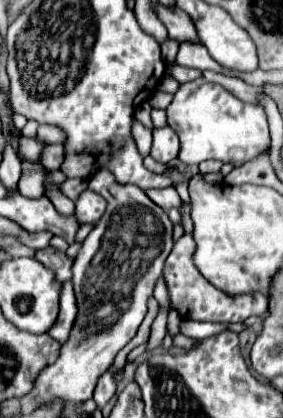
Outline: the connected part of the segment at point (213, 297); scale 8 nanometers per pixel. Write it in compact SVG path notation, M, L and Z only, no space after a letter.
M183 234L169 258L165 261L165 270L163 276L167 280L167 288L169 288L169 296L171 296L171 308L175 308L181 316L185 316L189 312L189 318L199 320L199 322L243 322L249 316L263 316L267 312L267 296L261 292L249 292L249 294L225 294L223 290L217 290L215 286L211 286L211 282L207 278L201 276L201 272L197 270L195 262L193 262L193 254L195 254L195 242L191 234Z

